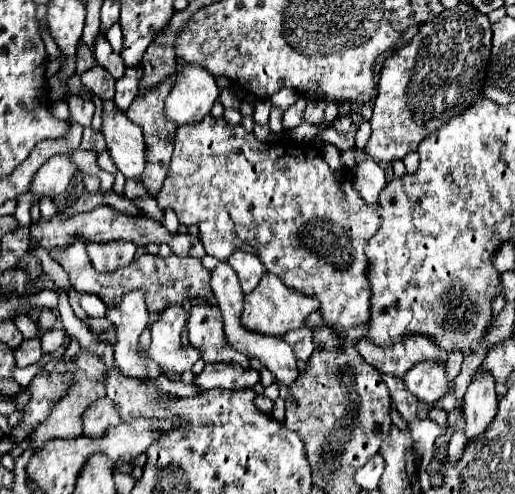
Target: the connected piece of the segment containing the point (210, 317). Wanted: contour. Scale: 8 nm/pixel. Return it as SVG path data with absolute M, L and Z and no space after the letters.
M199 304L191 308L189 318L189 340L191 346L199 348L205 362L233 362L249 368L249 358L235 350L223 332L223 318L217 306Z

